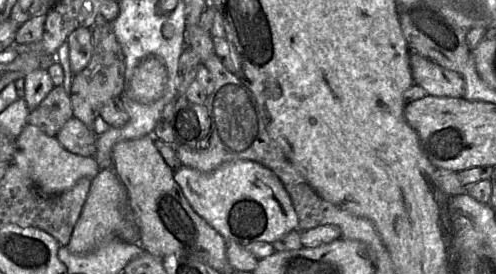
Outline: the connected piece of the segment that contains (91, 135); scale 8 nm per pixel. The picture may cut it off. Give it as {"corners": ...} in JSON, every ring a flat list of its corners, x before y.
{"corners":[[72,117,57,134,59,143,69,152,83,157,94,157,98,136,79,119]]}

